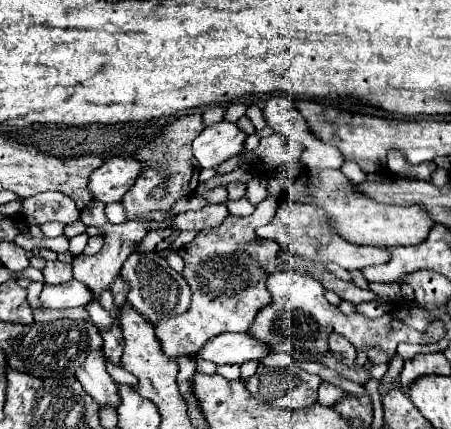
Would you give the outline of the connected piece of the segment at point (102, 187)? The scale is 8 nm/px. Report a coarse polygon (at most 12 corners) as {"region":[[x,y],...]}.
{"region":[[112,157],[88,179],[102,203],[120,201],[140,173],[130,157]]}

